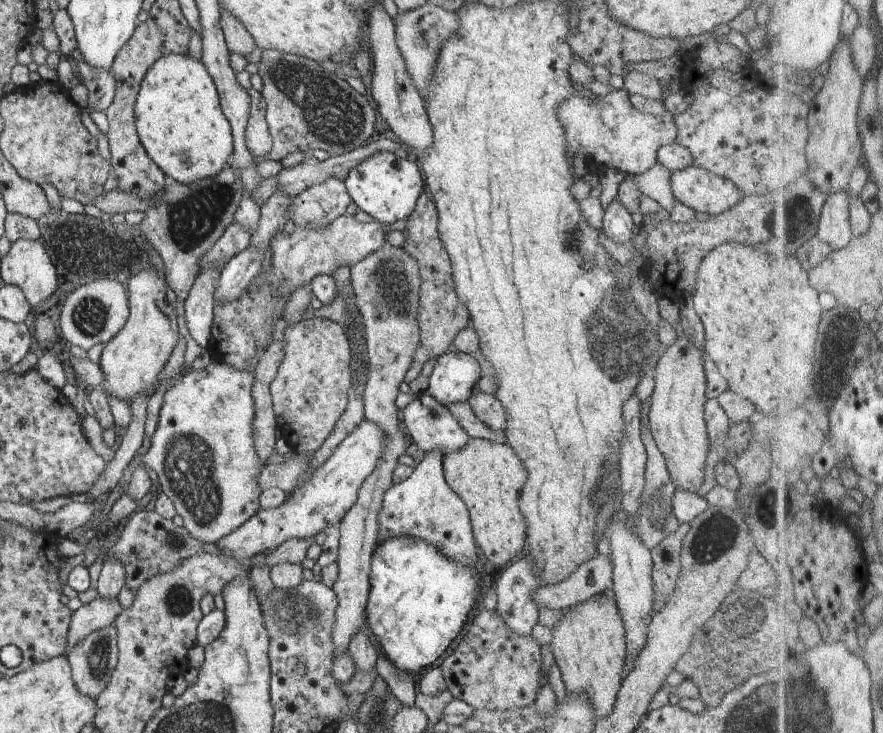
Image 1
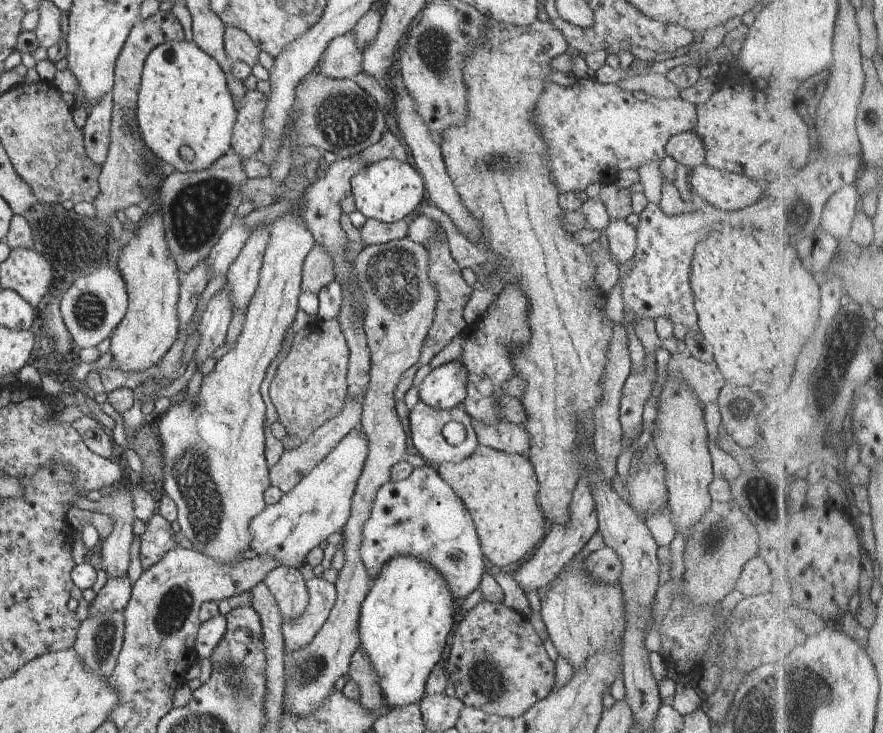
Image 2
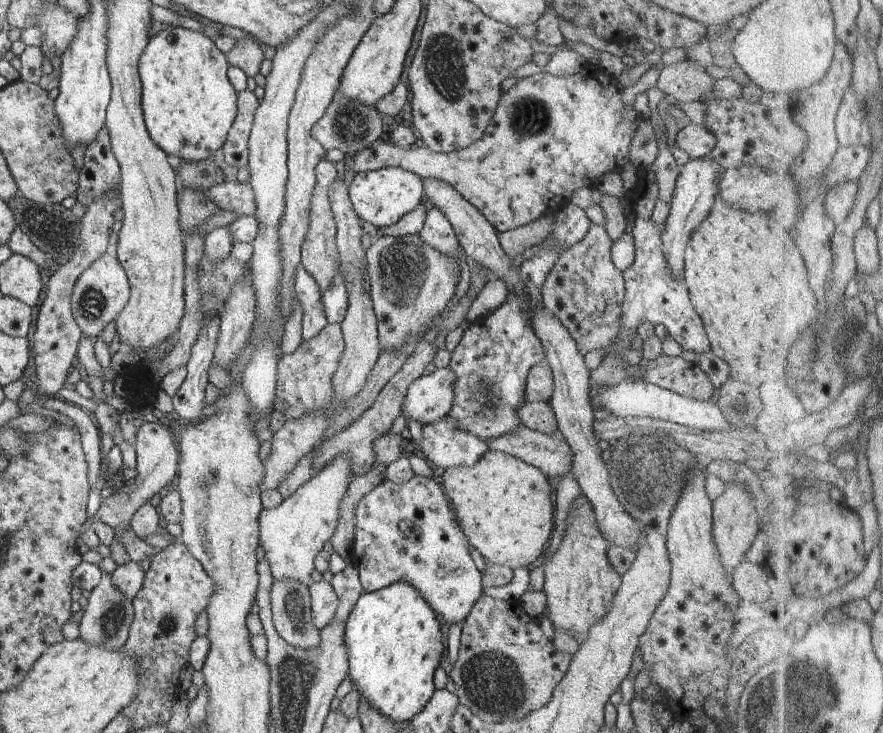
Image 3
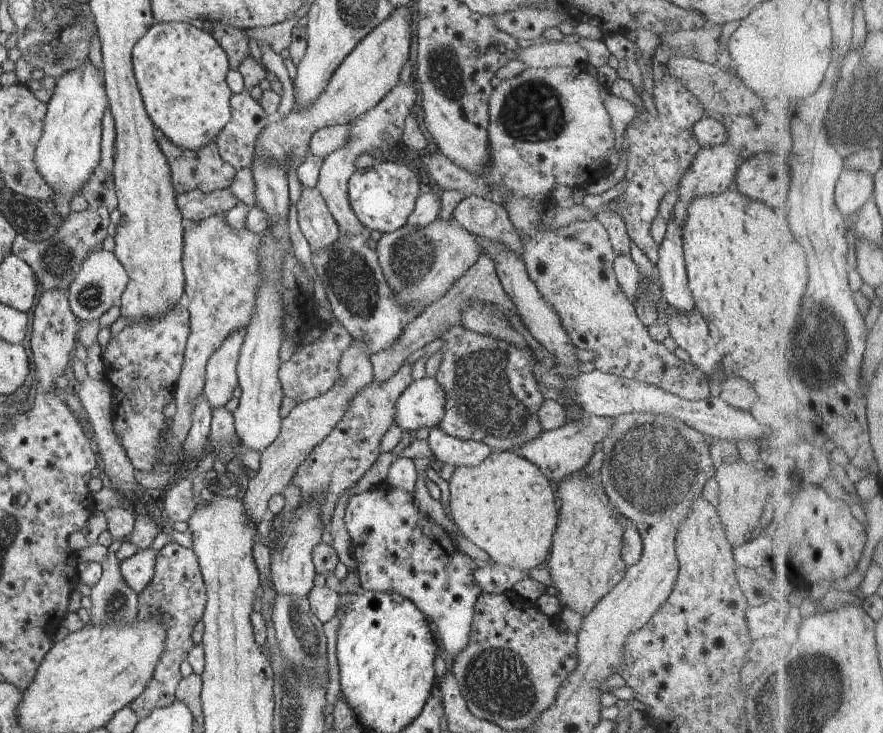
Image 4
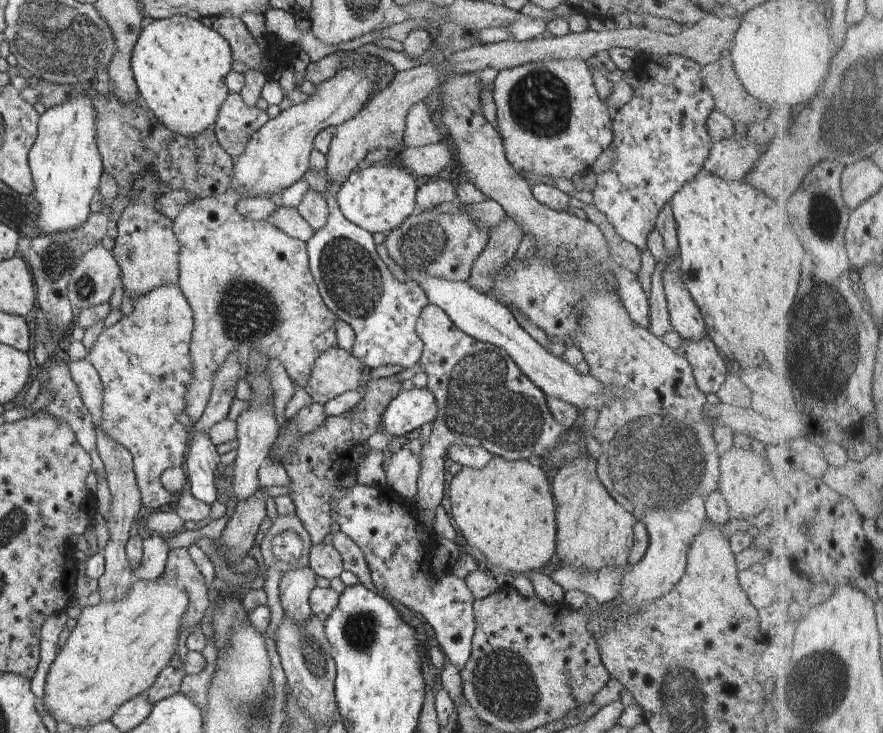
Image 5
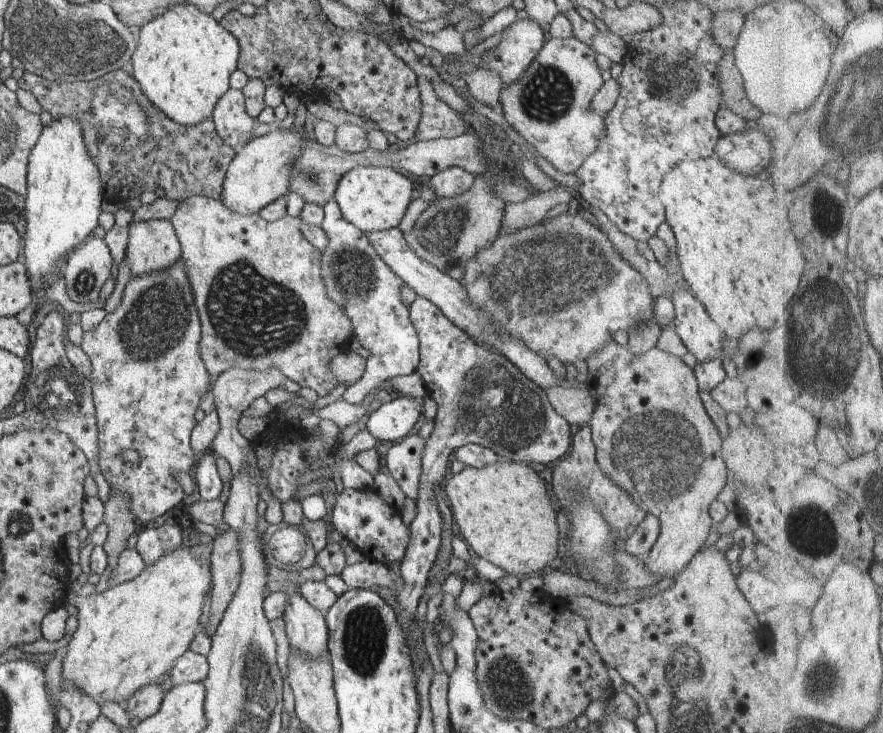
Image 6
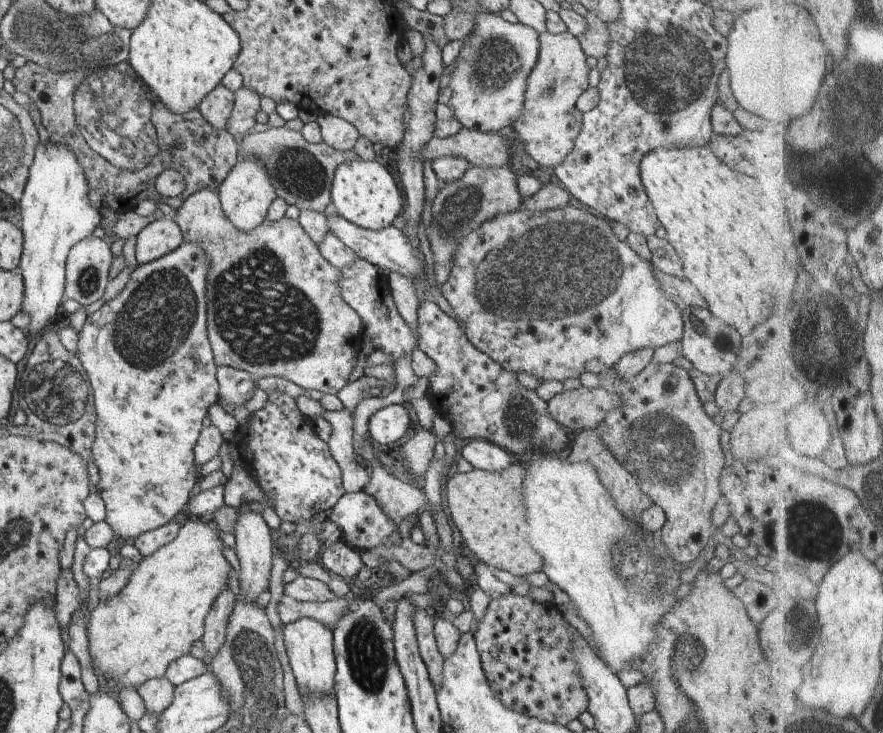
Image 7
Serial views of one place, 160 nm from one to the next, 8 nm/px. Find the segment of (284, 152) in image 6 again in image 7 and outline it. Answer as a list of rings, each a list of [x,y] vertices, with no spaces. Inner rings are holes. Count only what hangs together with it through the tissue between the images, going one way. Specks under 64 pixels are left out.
[[[255,156],[239,157],[233,168],[226,174],[225,180],[218,186],[217,192],[221,214],[239,232],[251,232],[253,228],[257,228],[266,219],[267,208],[276,198],[269,176],[263,164]]]

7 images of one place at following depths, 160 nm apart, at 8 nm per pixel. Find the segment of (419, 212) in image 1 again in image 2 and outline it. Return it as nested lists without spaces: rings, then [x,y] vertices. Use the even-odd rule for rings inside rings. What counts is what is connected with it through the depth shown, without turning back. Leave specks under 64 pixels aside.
[[[442,230],[434,234],[434,239],[427,239],[422,245],[428,256],[428,279],[432,281],[432,287],[437,293],[434,315],[426,337],[423,339],[417,362],[412,364],[411,368],[403,372],[401,378],[397,381],[396,389],[394,390],[395,401],[403,400],[403,395],[407,392],[407,389],[412,386],[411,380],[413,380],[413,376],[415,372],[417,372],[417,369],[421,368],[424,364],[429,364],[431,358],[442,348],[445,348],[455,335],[461,334],[466,325],[466,322],[464,322],[461,317],[461,311],[472,292],[472,288],[467,286],[461,277],[459,265],[451,258],[448,240]]]

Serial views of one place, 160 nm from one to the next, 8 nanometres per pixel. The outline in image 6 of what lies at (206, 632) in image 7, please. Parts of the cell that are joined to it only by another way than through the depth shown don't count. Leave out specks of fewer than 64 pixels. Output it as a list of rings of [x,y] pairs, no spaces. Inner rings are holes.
[[[225,530],[212,540],[213,550],[209,558],[212,590],[209,603],[209,619],[203,632],[210,636],[223,616],[228,604],[237,589],[240,573],[241,558],[235,530]]]

